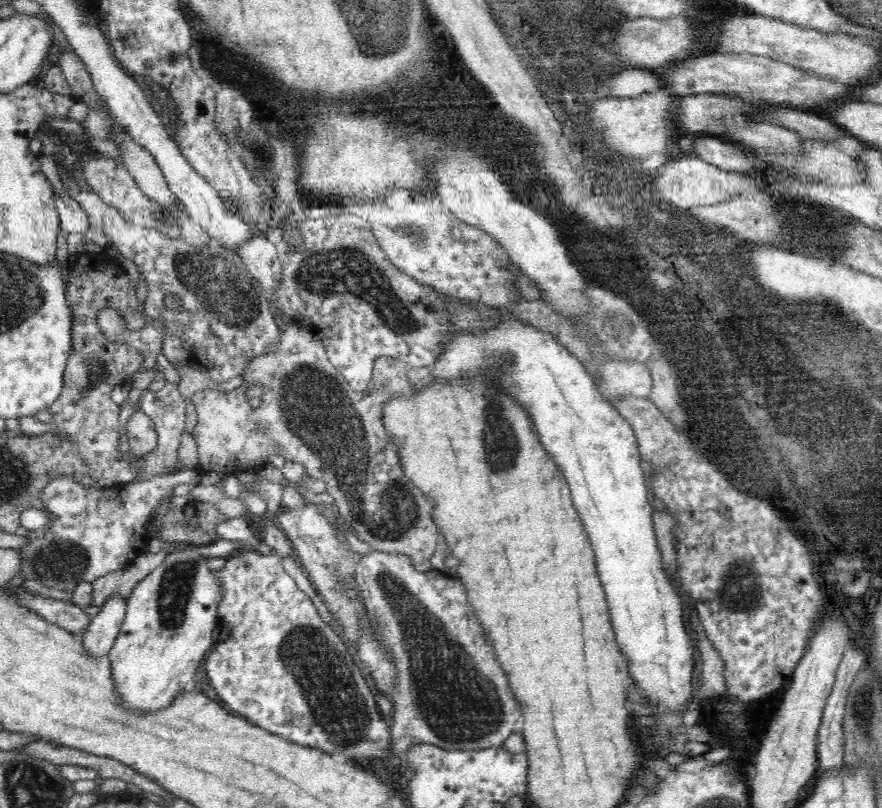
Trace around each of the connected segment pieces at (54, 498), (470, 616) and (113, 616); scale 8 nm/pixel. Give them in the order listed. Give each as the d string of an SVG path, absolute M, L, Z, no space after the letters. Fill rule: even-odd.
M196 467L192 470L182 470L179 473L156 477L139 483L119 484L118 486L88 489L74 481L72 477L60 475L50 481L43 492L43 503L53 521L51 529L40 538L33 538L29 544L21 550L23 556L22 570L18 580L39 580L48 588L56 590L75 591L81 581L92 583L102 576L116 571L122 571L133 564L136 559L147 552L146 545L150 542L148 533L148 520L152 510L158 506L160 498L168 495L174 486L179 483L198 484L203 472Z
M374 551L371 554L363 554L359 565L364 568L362 572L362 585L368 594L367 606L380 619L380 629L382 632L383 646L386 643L386 649L390 653L391 661L397 668L397 685L391 694L391 702L394 704L394 722L390 729L390 740L388 747L392 749L392 758L400 758L406 752L406 748L412 742L427 742L435 744L440 748L448 751L469 751L472 749L485 749L492 747L500 747L504 741L514 732L514 725L519 720L520 708L516 703L516 697L510 690L510 683L504 674L504 670L500 668L496 656L494 656L494 648L492 642L485 634L482 625L477 622L475 613L468 603L464 586L460 583L452 572L440 572L431 569L427 572L417 572L412 565L410 559L406 555L398 555L396 553L385 553Z
M110 598L102 611L92 618L91 624L82 632L81 641L89 658L108 656L124 623L126 612L127 600Z

